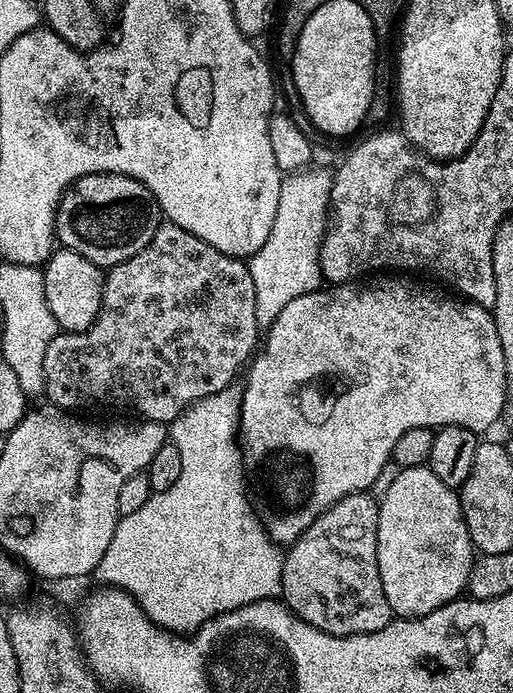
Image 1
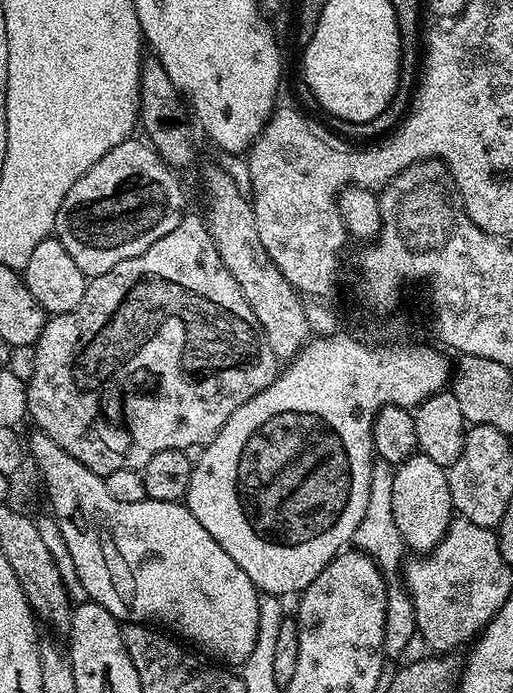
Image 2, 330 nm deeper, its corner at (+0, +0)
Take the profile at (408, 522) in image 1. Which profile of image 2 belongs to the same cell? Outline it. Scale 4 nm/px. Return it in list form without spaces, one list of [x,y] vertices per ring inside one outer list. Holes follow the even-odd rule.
[[[419,454],[411,456],[399,465],[394,474],[394,522],[398,522],[398,534],[402,534],[405,549],[416,554],[427,554],[442,542],[450,522],[454,518],[448,474],[438,462]]]

